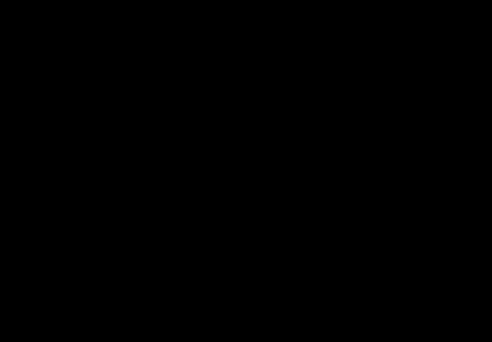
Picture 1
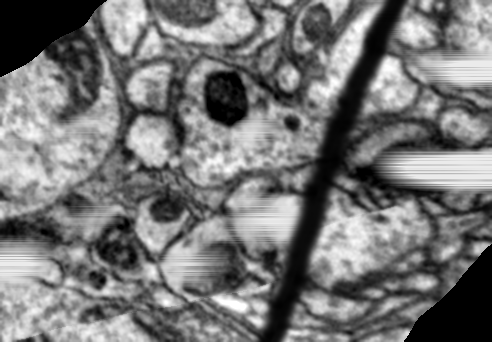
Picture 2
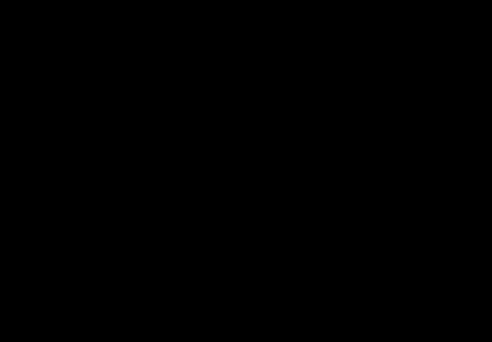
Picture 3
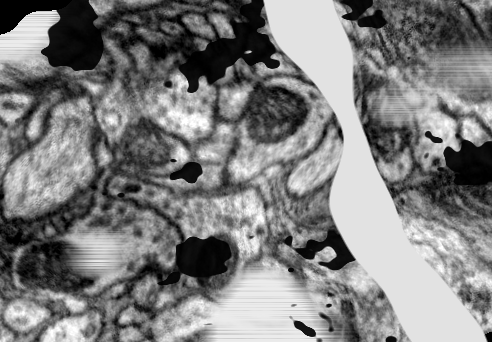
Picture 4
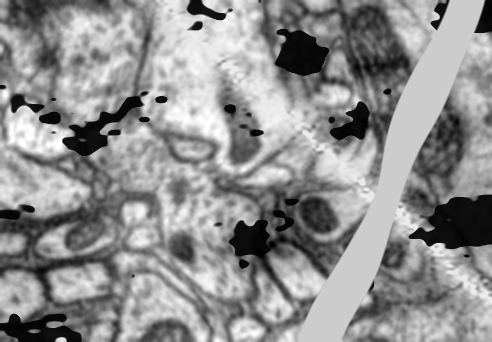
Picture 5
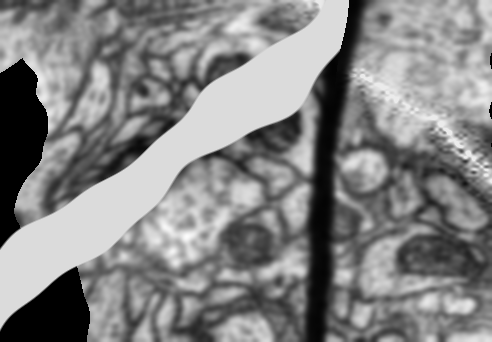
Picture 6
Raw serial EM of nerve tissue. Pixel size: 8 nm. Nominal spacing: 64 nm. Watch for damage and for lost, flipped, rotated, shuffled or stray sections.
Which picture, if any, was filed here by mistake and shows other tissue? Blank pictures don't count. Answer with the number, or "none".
none

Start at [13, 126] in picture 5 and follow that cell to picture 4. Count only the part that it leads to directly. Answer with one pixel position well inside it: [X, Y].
[53, 172]

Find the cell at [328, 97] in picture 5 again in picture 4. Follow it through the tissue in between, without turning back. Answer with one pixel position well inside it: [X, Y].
[235, 94]

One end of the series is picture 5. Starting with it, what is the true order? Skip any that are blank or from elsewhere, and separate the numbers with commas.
5, 2, 6, 4

